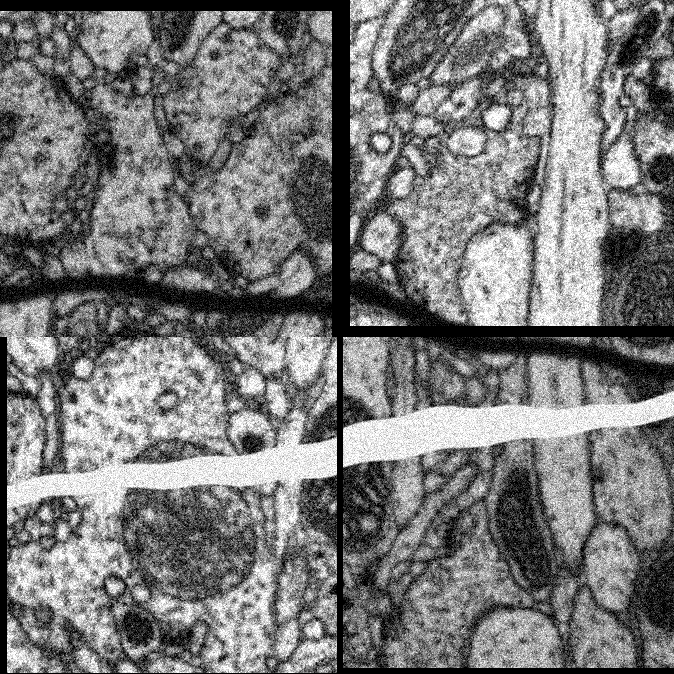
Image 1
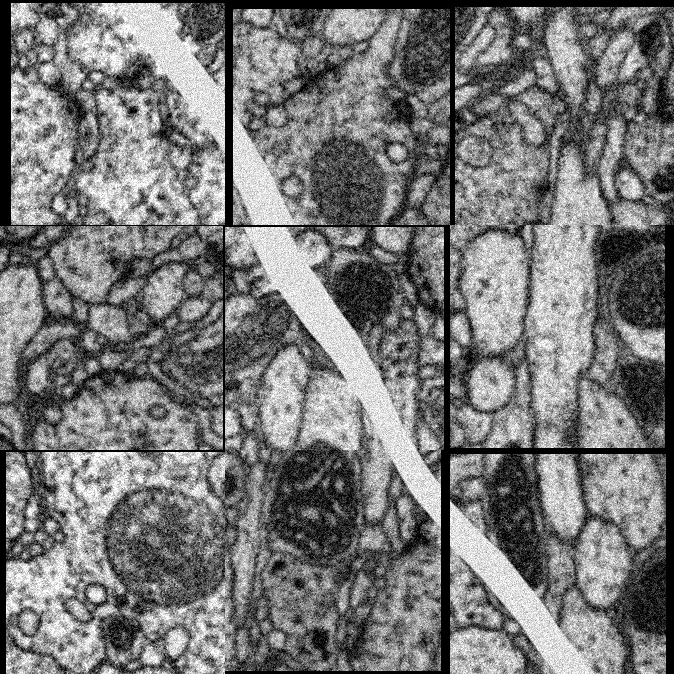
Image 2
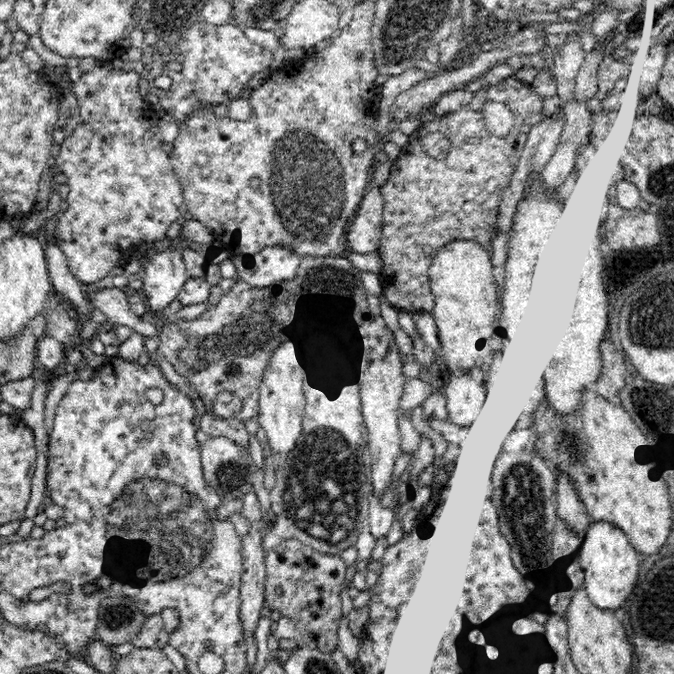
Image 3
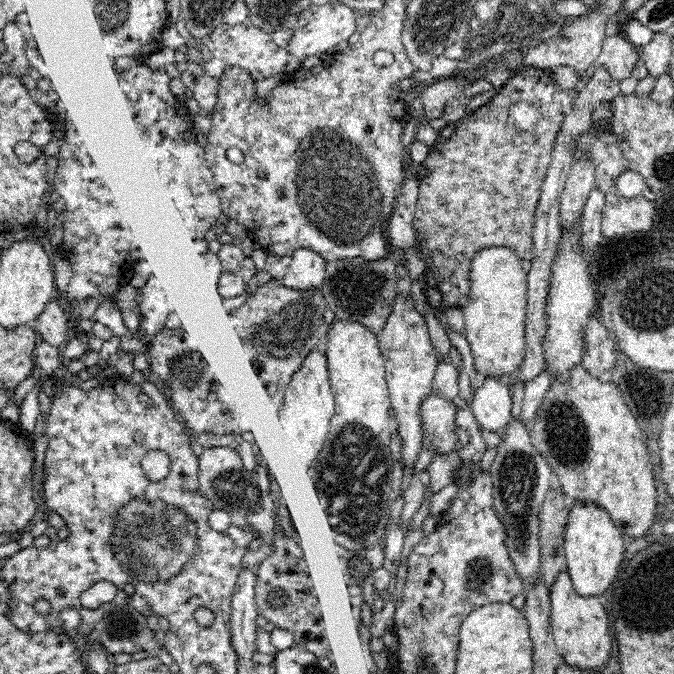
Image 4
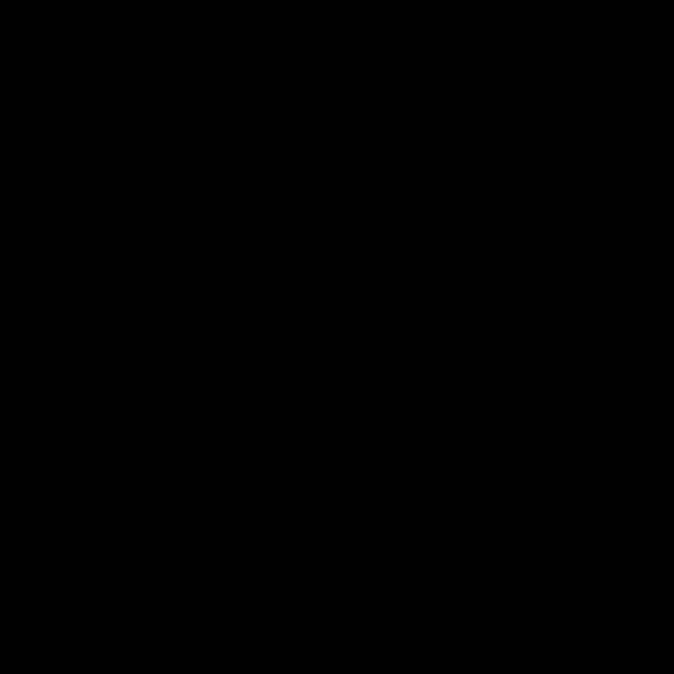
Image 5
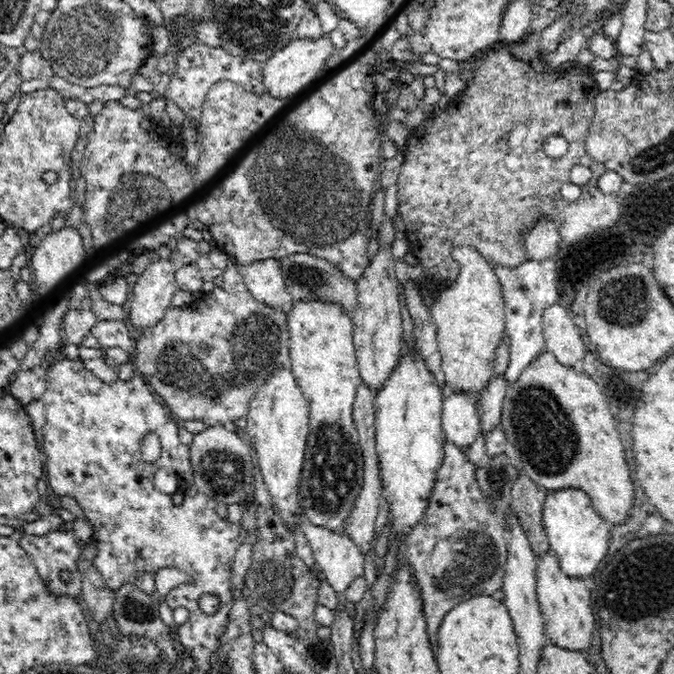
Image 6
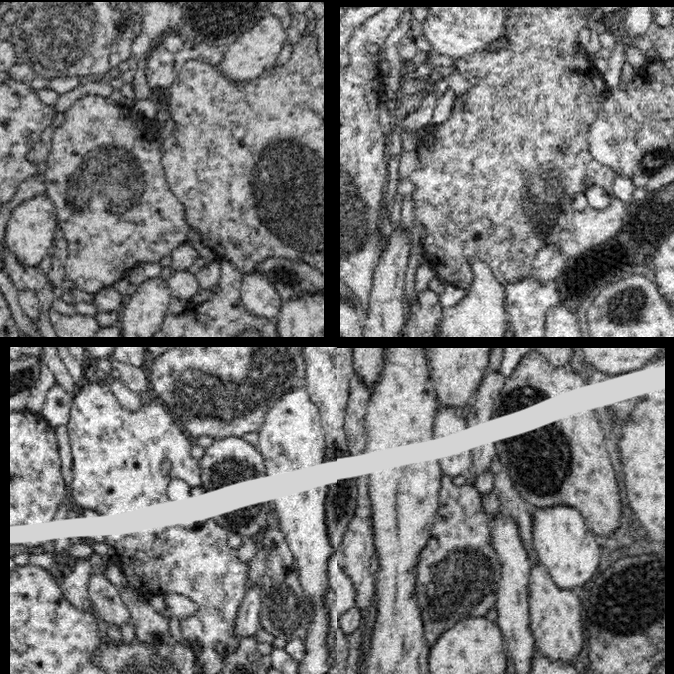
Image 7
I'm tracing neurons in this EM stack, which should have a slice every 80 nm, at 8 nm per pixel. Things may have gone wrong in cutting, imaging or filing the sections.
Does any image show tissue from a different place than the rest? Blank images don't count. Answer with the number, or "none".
none

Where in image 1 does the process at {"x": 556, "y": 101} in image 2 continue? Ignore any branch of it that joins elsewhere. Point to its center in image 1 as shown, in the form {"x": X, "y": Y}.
{"x": 447, "y": 209}

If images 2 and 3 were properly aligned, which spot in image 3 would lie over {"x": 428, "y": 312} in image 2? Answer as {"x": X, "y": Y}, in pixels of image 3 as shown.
{"x": 398, "y": 317}

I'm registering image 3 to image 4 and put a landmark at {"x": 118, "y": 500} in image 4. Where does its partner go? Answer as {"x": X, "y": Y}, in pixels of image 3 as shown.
{"x": 120, "y": 492}

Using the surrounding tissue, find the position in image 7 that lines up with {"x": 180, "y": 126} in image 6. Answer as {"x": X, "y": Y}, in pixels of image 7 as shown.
{"x": 152, "y": 106}

